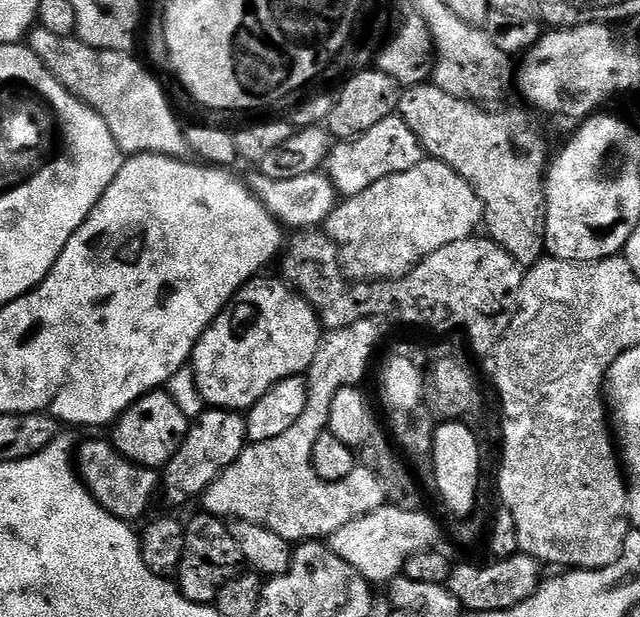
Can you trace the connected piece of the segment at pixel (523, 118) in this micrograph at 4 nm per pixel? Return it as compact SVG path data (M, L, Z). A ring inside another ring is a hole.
M425 82L413 84L401 91L398 115L402 122L406 122L406 126L410 126L410 130L414 130L414 138L418 138L418 142L431 159L450 166L472 184L472 188L484 203L482 224L485 229L488 227L487 235L490 239L505 248L521 266L531 266L545 259L550 248L544 197L550 152L548 156L548 148L544 145L543 138L526 113L500 107L504 106L485 106L480 102L451 96L435 82Z

